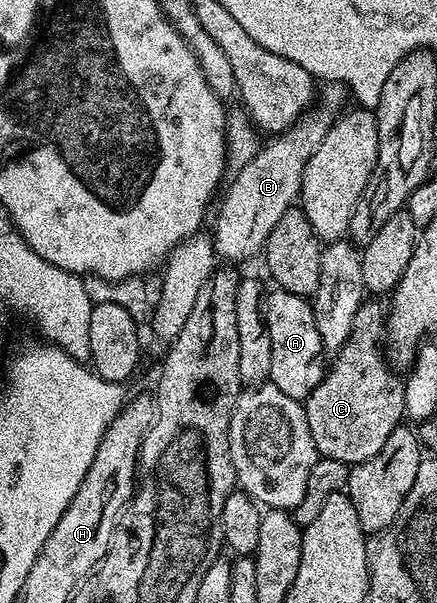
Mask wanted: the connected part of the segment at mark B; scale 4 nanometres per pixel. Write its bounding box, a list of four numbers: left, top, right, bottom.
[214,84,349,262]

